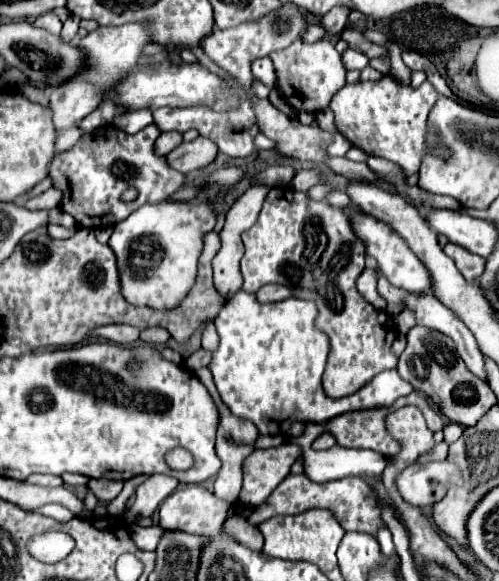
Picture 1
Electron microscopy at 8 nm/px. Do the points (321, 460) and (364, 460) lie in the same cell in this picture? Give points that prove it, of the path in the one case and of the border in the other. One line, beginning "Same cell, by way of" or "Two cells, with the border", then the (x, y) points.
Same cell, by way of (343, 461)

